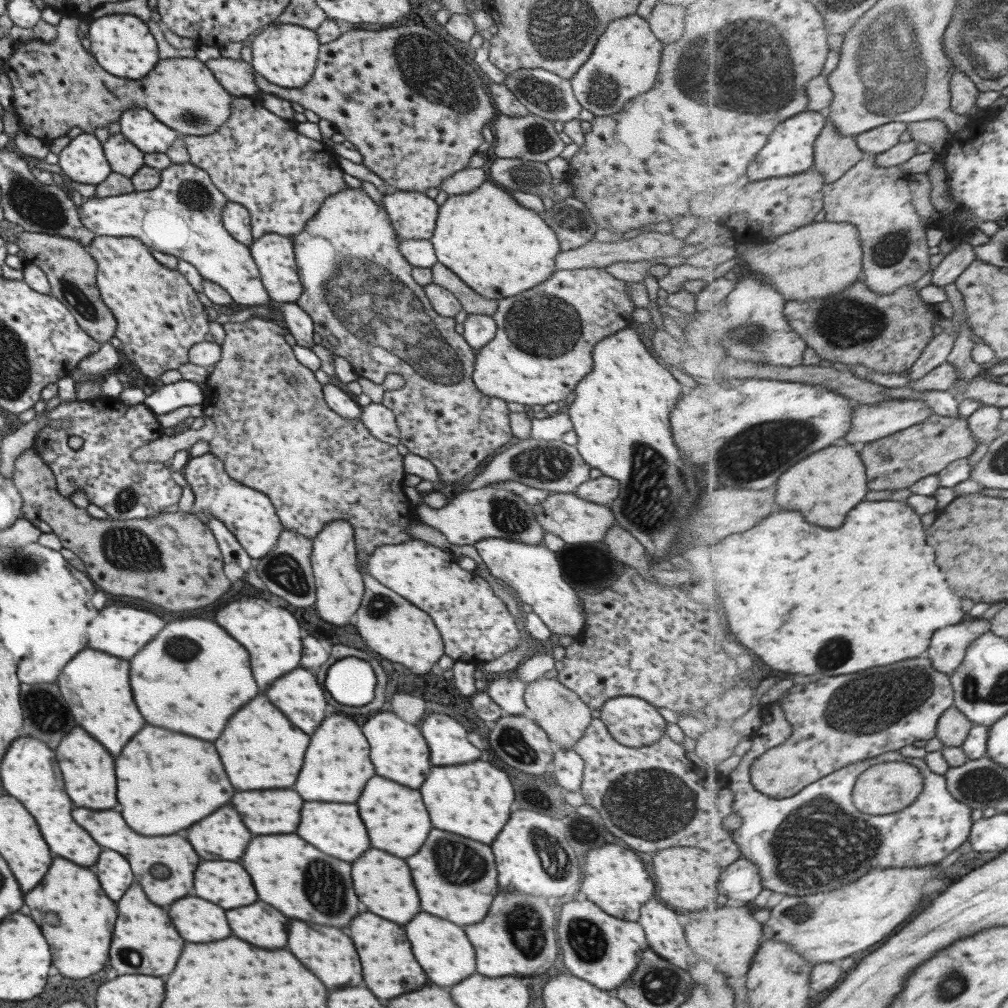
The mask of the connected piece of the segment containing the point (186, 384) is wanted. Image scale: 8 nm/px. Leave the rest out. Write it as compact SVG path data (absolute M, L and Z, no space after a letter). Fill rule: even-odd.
M179 379L178 381L161 385L156 391L146 396L142 402L152 410L154 415L167 414L181 406L195 406L201 404L203 393L197 383Z

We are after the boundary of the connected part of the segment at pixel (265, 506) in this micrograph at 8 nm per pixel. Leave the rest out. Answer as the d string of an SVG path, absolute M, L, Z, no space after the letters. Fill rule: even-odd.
M212 452L189 457L181 474L194 494L192 515L194 512L203 512L205 516L213 516L221 521L251 558L260 559L275 547L283 528L275 515L274 506L271 506L272 502L262 492L233 480L225 472L224 464Z

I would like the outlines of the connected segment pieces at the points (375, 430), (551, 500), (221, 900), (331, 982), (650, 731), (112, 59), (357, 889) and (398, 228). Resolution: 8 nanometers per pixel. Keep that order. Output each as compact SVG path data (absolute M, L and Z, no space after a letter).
M369 403L363 406L358 420L377 440L393 446L400 443L394 414L381 403Z
M548 493L541 502L530 505L530 509L541 531L559 536L566 545L601 542L606 531L614 525L609 507L587 502L575 493Z
M227 860L201 862L193 874L193 892L223 910L247 906L257 900L243 866Z
M291 920L287 928L287 948L329 990L357 986L361 982L361 966L355 948L339 928L319 928L317 924L303 924L301 920Z
M618 696L606 700L599 709L599 719L619 744L639 748L659 740L666 722L655 707L636 696Z
M130 14L100 15L88 23L87 28L90 54L99 67L112 76L121 79L138 80L149 73L159 63L156 42L147 25Z
M369 848L367 852L363 852L363 856L359 856L359 860L353 860L351 880L353 880L353 892L363 902L363 906L385 920L405 924L419 912L417 892L411 884L409 868L401 858Z
M397 190L382 196L390 225L400 238L427 240L431 238L438 206L425 193Z

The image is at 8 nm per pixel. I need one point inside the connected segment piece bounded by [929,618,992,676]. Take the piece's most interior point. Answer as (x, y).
(949, 648)

